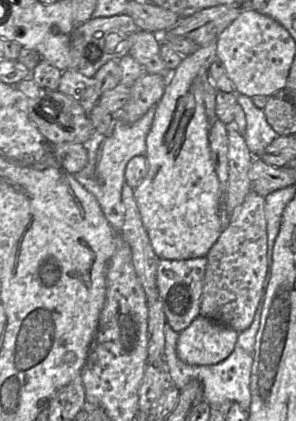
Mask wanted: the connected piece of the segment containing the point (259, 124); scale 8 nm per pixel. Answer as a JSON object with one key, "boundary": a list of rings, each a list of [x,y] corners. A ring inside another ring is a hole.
{"boundary":[[[237,94],[236,100],[246,118],[246,130],[243,138],[250,153],[255,158],[260,158],[266,147],[279,135],[267,122],[263,109],[256,107],[250,97]]]}

